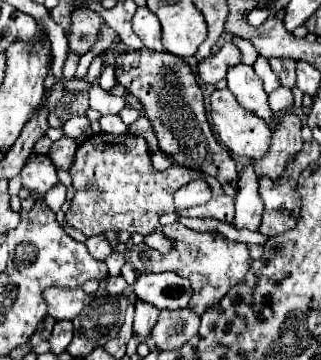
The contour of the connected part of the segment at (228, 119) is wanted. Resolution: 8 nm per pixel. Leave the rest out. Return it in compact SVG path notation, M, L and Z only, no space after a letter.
M216 89L210 95L210 115L212 115L212 123L214 129L218 133L218 139L234 153L246 159L260 159L262 155L266 155L268 147L270 147L270 127L266 125L266 121L262 121L258 115L254 115L252 111L246 111L230 93L230 89Z

